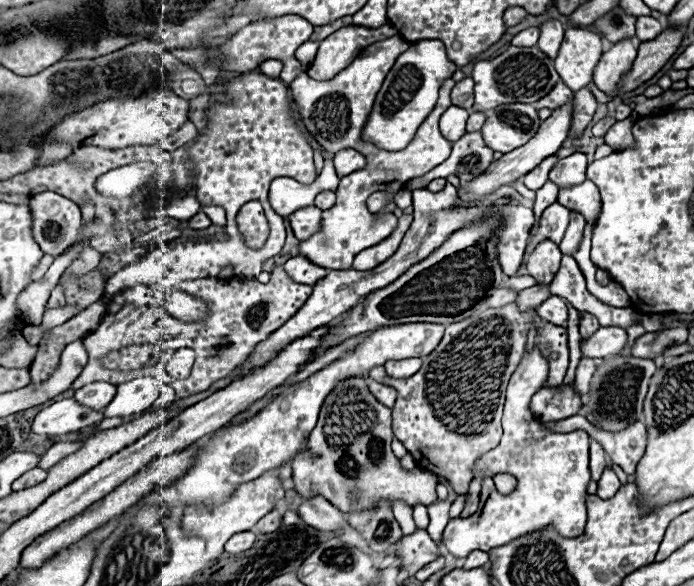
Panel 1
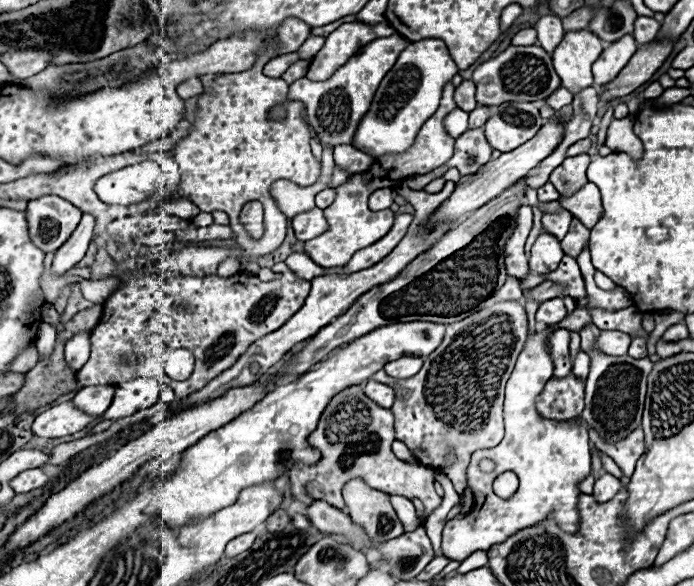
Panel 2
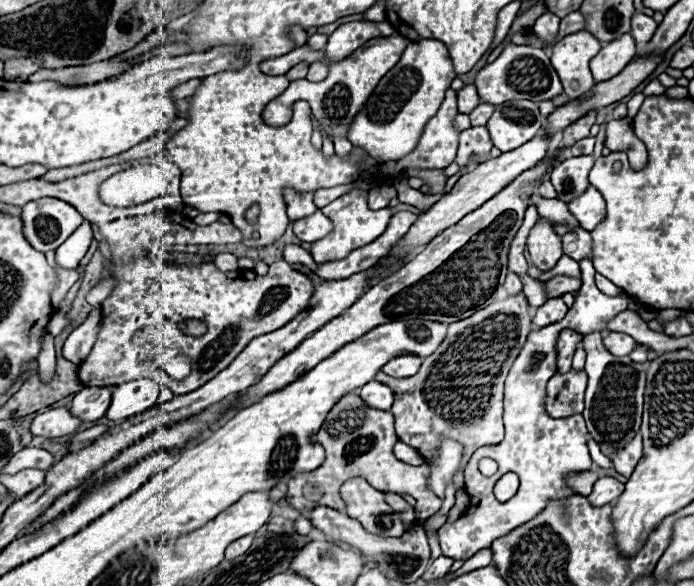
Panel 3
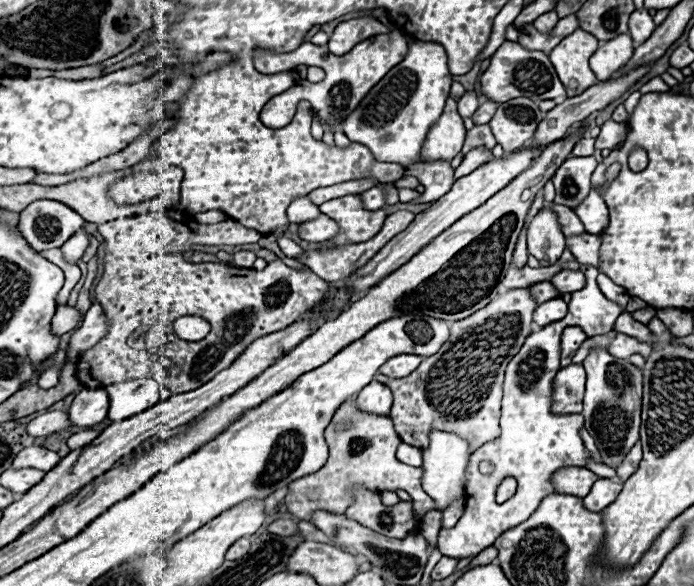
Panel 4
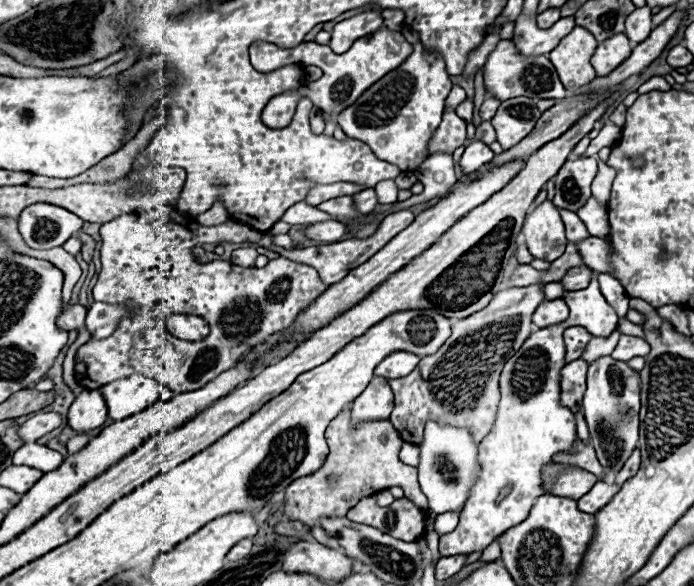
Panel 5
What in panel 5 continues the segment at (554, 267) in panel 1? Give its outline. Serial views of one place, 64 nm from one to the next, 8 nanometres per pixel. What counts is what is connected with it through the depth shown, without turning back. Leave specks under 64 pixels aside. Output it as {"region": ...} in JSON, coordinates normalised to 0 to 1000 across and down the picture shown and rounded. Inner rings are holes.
{"region":[[[787,341],[769,355],[752,386],[761,427],[769,440],[798,447],[813,433],[816,422],[814,387],[801,352]]]}

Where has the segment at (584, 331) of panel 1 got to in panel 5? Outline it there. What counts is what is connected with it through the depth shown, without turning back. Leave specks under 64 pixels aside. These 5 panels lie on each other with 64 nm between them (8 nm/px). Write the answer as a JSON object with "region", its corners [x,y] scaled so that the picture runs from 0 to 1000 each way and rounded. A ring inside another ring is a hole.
{"region":[[[867,608],[856,618],[847,618],[847,666],[839,683],[839,703],[850,734],[853,761],[859,765],[865,792],[873,799],[876,812],[867,819],[879,819],[908,782],[911,768],[919,758],[919,730],[922,730],[922,638],[911,631],[902,618],[885,614],[879,608]]]}

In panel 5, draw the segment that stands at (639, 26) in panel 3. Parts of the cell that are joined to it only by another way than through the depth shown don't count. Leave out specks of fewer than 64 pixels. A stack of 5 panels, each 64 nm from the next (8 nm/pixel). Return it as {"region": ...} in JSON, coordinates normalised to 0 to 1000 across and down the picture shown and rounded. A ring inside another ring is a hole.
{"region":[[[916,14],[905,31],[902,31],[902,61],[914,72],[922,75],[928,72],[939,55],[939,24],[937,14]]]}

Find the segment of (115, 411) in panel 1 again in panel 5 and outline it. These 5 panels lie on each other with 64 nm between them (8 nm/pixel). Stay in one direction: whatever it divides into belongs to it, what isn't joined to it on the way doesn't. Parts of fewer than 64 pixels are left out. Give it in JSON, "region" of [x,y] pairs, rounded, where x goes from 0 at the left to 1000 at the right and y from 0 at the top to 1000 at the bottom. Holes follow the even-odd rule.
{"region":[[[190,638],[187,645],[176,645],[147,659],[147,672],[153,679],[156,710],[161,717],[179,717],[187,706],[199,706],[231,683],[228,676],[231,652],[222,645],[210,645],[205,638]]]}

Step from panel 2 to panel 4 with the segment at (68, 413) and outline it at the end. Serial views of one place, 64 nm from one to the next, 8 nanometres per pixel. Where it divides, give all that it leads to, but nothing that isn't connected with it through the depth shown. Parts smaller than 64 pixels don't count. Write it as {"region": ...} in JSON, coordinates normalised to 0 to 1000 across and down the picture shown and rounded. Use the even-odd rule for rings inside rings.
{"region":[[[75,700],[75,703],[63,703],[55,713],[43,717],[37,734],[46,747],[58,747],[58,744],[72,744],[72,741],[81,741],[86,734],[95,734],[101,727],[104,727],[104,720],[101,720],[95,703]]]}

